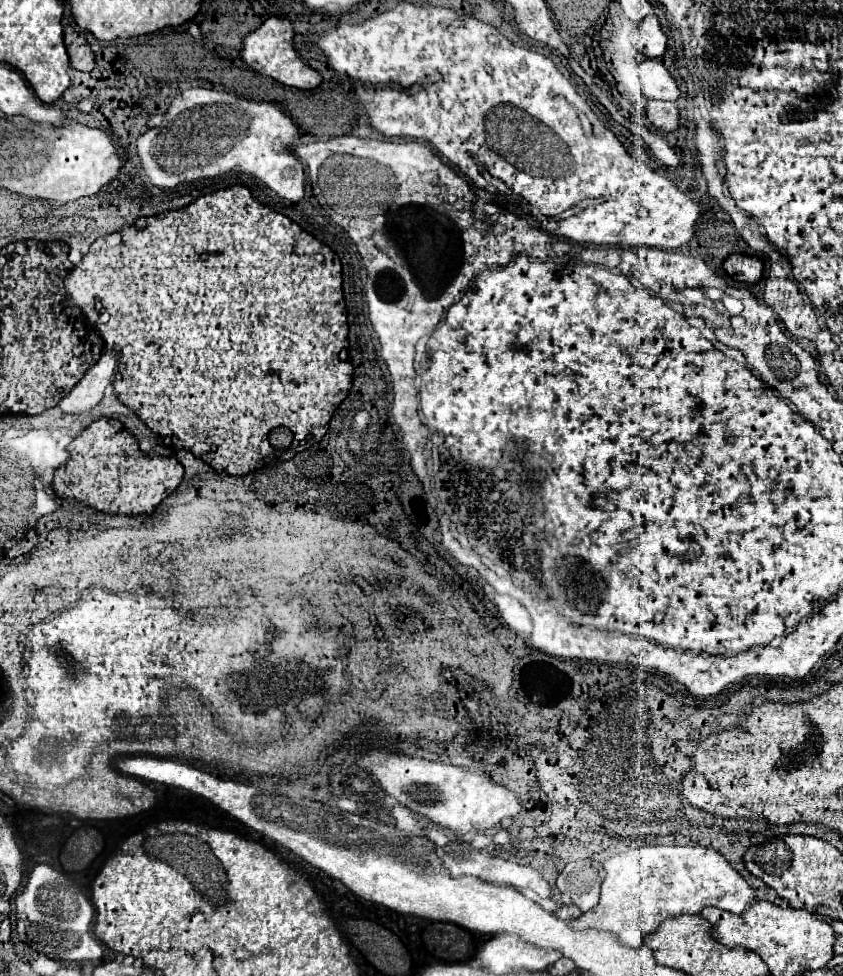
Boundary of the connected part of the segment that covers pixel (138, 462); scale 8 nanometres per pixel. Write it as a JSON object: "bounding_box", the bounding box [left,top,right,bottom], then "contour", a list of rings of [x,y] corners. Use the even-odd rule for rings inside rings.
{"bounding_box":[53,420,183,516],"contour":[[[97,420],[93,426],[85,428],[71,444],[69,444],[69,460],[55,470],[53,476],[53,490],[59,498],[65,500],[77,500],[85,506],[105,512],[105,514],[117,514],[117,516],[141,516],[141,514],[153,514],[157,504],[165,500],[181,482],[183,478],[183,466],[175,458],[165,456],[151,456],[139,450],[137,440],[133,434],[129,434],[119,422],[105,422]]]}

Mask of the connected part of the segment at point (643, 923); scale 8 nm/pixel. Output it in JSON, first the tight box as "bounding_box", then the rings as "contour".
{"bounding_box":[569,846,753,948],"contour":[[[641,846],[615,854],[605,864],[601,900],[581,918],[569,922],[577,930],[597,928],[617,936],[625,946],[639,948],[663,920],[683,914],[699,914],[705,906],[715,906],[741,914],[751,902],[753,890],[713,848],[703,846]]]}

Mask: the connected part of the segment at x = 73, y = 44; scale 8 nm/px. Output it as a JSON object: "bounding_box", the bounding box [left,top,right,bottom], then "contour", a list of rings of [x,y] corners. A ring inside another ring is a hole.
{"bounding_box":[65,26,95,72],"contour":[[[71,26],[65,28],[65,46],[67,46],[67,54],[71,60],[71,66],[81,70],[81,72],[91,72],[95,66],[93,60],[93,50],[85,38],[85,34],[75,32]]]}

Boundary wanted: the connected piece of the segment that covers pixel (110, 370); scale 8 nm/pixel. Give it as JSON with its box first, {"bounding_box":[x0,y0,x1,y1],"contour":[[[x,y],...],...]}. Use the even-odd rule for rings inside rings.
{"bounding_box":[59,352,117,414],"contour":[[[105,352],[95,366],[87,370],[87,374],[79,380],[79,384],[59,402],[61,412],[65,414],[79,414],[93,410],[101,398],[105,388],[113,382],[113,374],[117,368],[117,354]]]}

